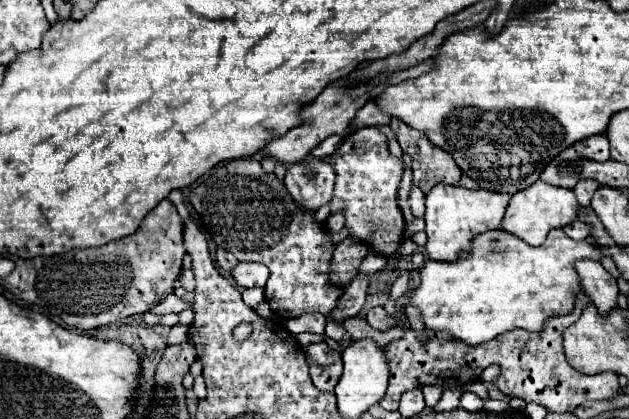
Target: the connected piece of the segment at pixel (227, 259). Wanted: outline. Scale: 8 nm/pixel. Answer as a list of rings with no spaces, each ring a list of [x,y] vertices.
[[[216,248],[216,262],[218,262],[218,264],[220,264],[220,268],[224,268],[226,272],[230,272],[230,270],[238,264],[236,256],[234,256],[232,252],[224,250],[224,248]]]

